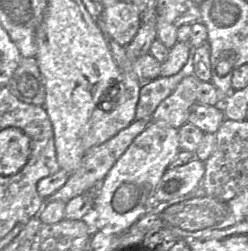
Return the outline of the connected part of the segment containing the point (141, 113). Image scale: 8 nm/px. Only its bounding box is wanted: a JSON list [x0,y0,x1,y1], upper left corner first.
[136,47,195,121]

